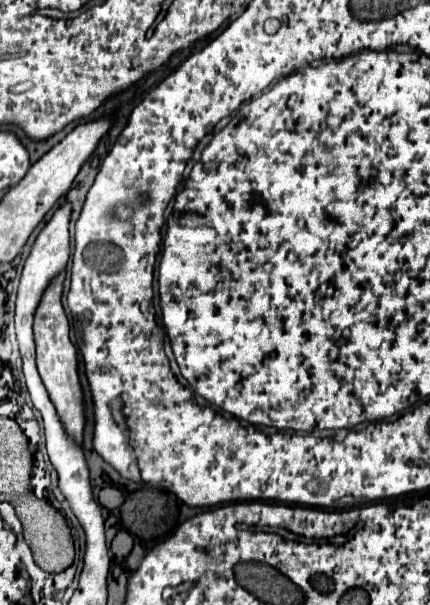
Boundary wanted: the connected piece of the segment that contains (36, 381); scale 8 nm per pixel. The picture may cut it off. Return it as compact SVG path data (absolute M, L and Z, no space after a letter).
M62 204L52 220L48 220L48 224L42 228L42 232L38 234L24 270L22 270L22 278L20 278L20 288L18 288L18 300L16 300L16 336L18 336L18 344L20 344L20 356L24 362L24 376L26 376L26 386L32 398L32 404L40 410L54 410L54 404L48 398L48 392L40 380L40 374L36 370L36 360L34 360L34 332L32 332L32 324L34 324L34 312L38 308L38 300L42 300L46 288L50 286L50 282L54 280L54 276L58 276L70 258L70 236L68 236L68 224L70 224L70 204Z

